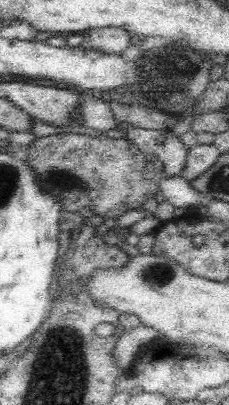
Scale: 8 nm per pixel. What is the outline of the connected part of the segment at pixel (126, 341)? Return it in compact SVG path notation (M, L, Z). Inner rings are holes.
M139 325L137 328L116 337L116 342L111 352L114 364L122 373L129 372L138 350L140 350L140 346L150 343L153 338L158 336L160 336L158 331Z

